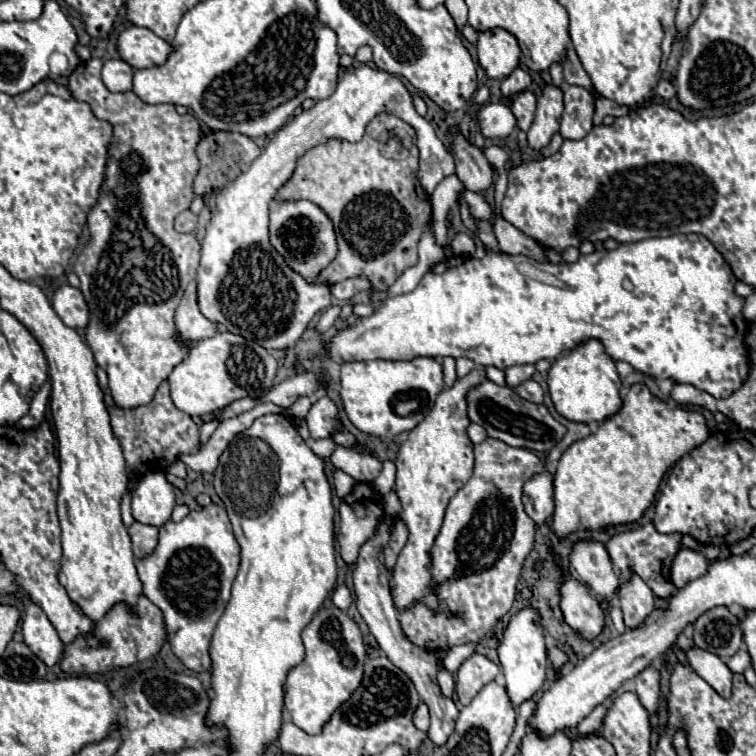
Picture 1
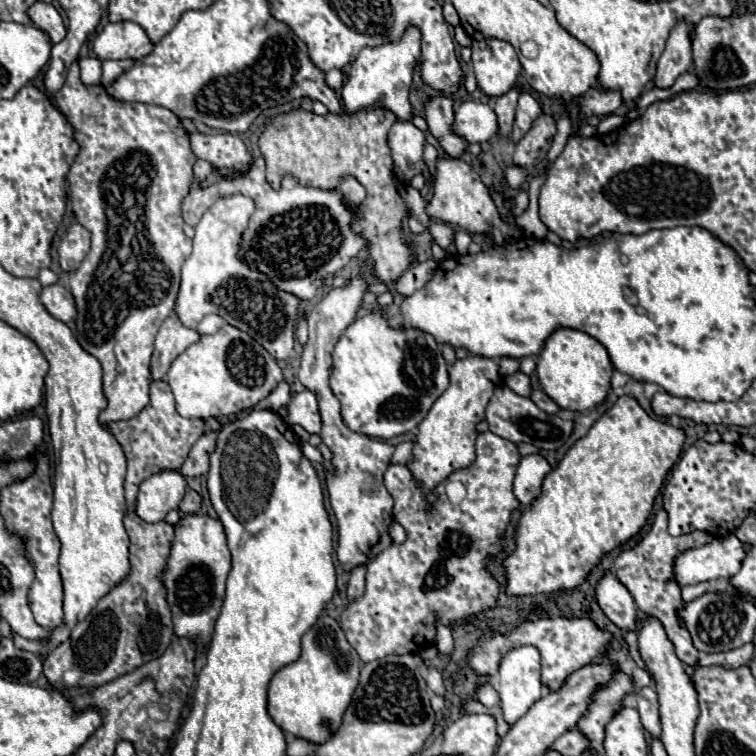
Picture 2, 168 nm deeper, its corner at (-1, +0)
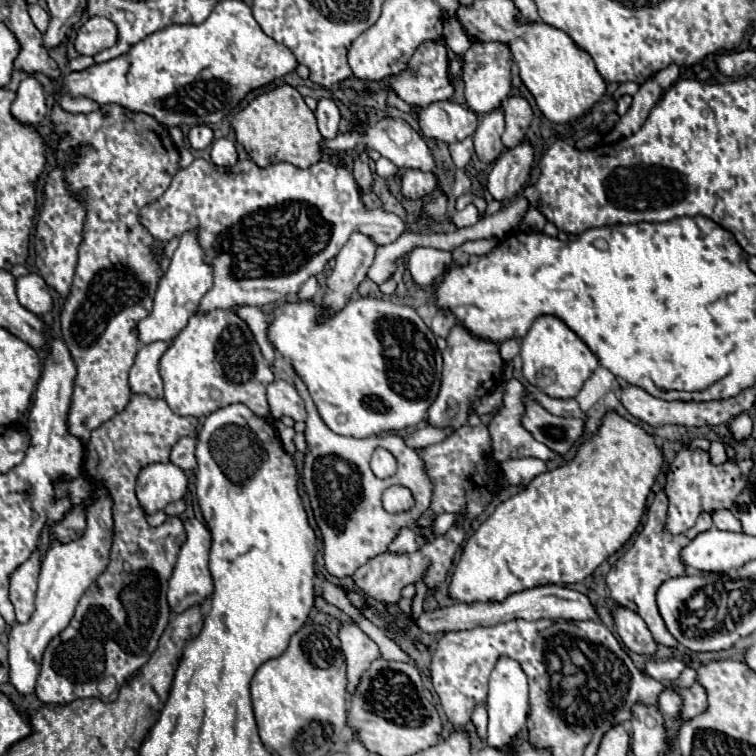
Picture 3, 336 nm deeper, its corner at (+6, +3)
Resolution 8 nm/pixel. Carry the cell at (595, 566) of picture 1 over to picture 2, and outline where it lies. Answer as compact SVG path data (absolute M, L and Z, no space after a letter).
M606 571L596 585L596 599L604 615L622 631L636 629L638 609L630 591L618 581L612 571Z

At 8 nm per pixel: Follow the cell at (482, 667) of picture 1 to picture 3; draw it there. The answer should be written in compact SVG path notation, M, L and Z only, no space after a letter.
M479 706L479 708L473 712L471 722L473 722L473 726L475 726L477 736L479 736L481 740L485 740L485 734L487 734L487 710L485 710L485 706Z

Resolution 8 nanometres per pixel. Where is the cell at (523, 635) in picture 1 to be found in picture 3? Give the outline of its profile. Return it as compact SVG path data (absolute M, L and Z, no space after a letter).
M499 658L497 666L489 678L489 698L487 698L487 712L489 712L489 730L487 730L487 744L491 748L511 748L513 740L525 728L529 702L527 702L527 676L513 662L511 658Z

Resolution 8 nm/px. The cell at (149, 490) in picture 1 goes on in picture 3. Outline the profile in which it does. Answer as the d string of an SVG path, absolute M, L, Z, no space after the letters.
M149 464L137 476L137 498L147 514L163 510L187 492L187 476L175 464Z

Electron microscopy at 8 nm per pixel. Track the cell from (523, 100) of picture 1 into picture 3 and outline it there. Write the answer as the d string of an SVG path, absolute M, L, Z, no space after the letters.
M509 96L503 102L503 114L505 114L505 132L501 136L501 142L505 148L515 148L523 140L531 124L533 110L525 98Z

